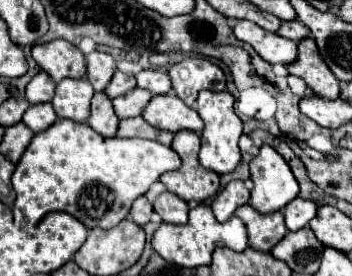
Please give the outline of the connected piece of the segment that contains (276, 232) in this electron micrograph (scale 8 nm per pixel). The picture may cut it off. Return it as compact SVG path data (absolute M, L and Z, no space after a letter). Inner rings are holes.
M241 205L235 211L235 215L245 223L249 231L249 243L257 251L271 251L279 243L279 239L283 239L287 233L281 211L263 215L255 211L251 205Z

